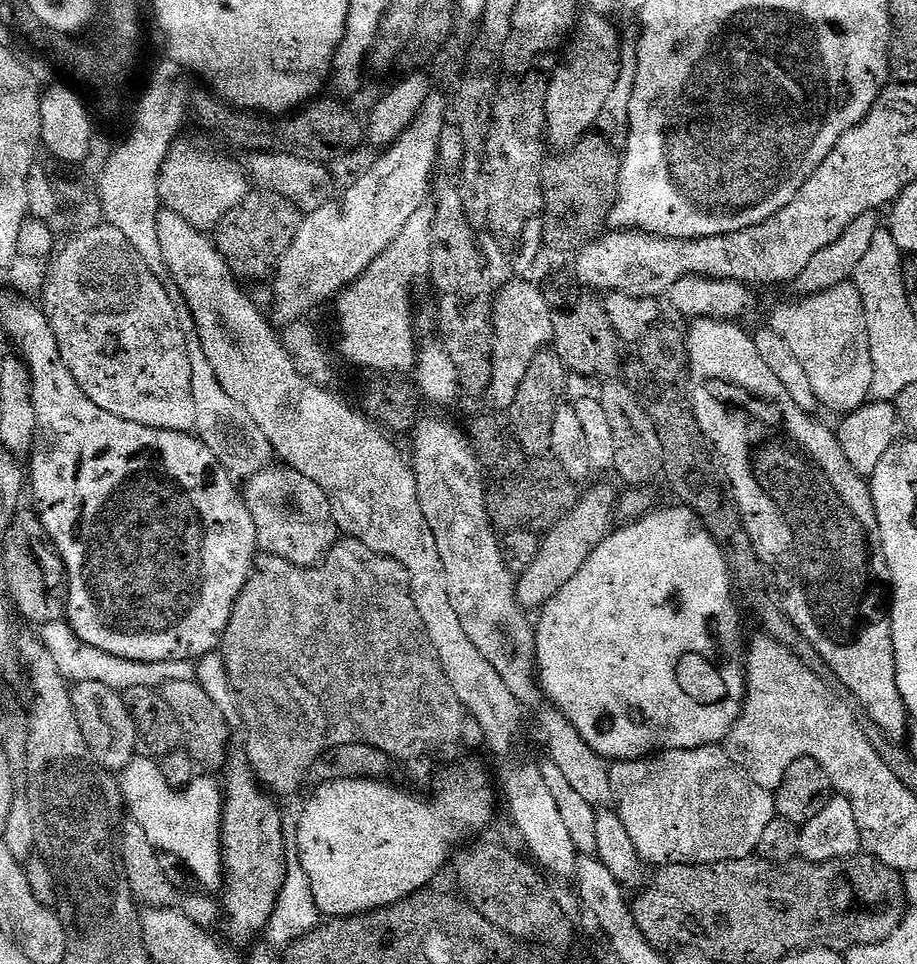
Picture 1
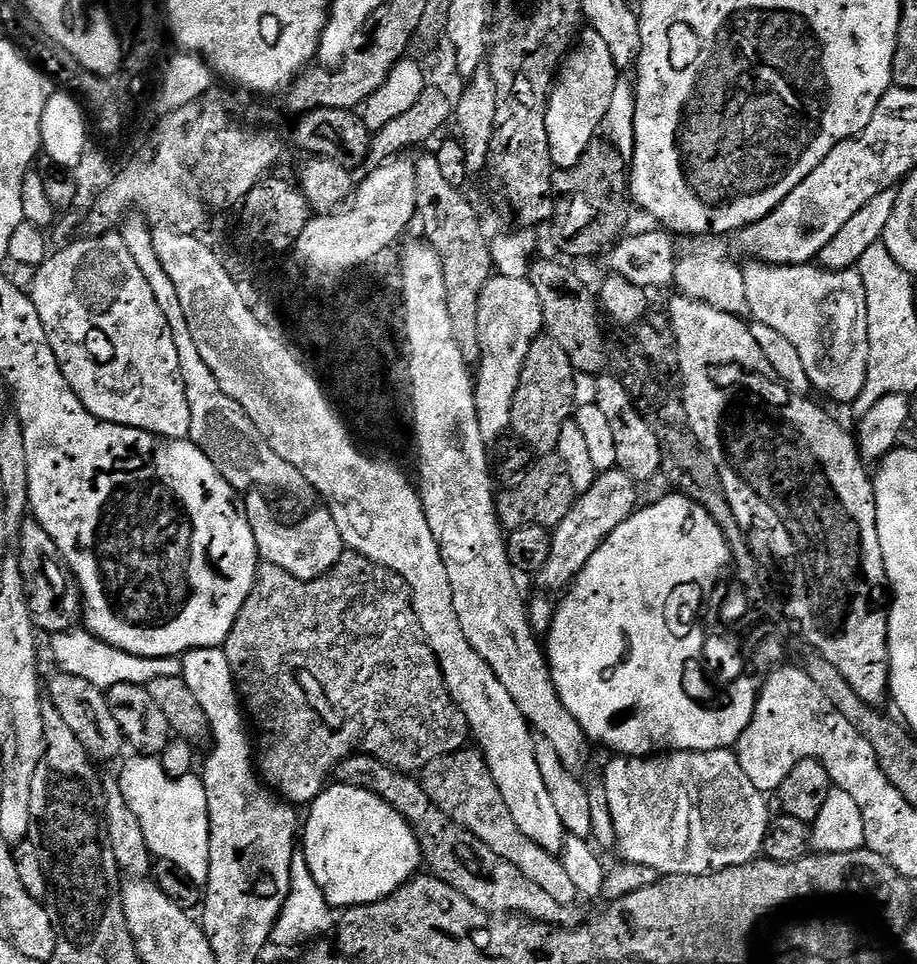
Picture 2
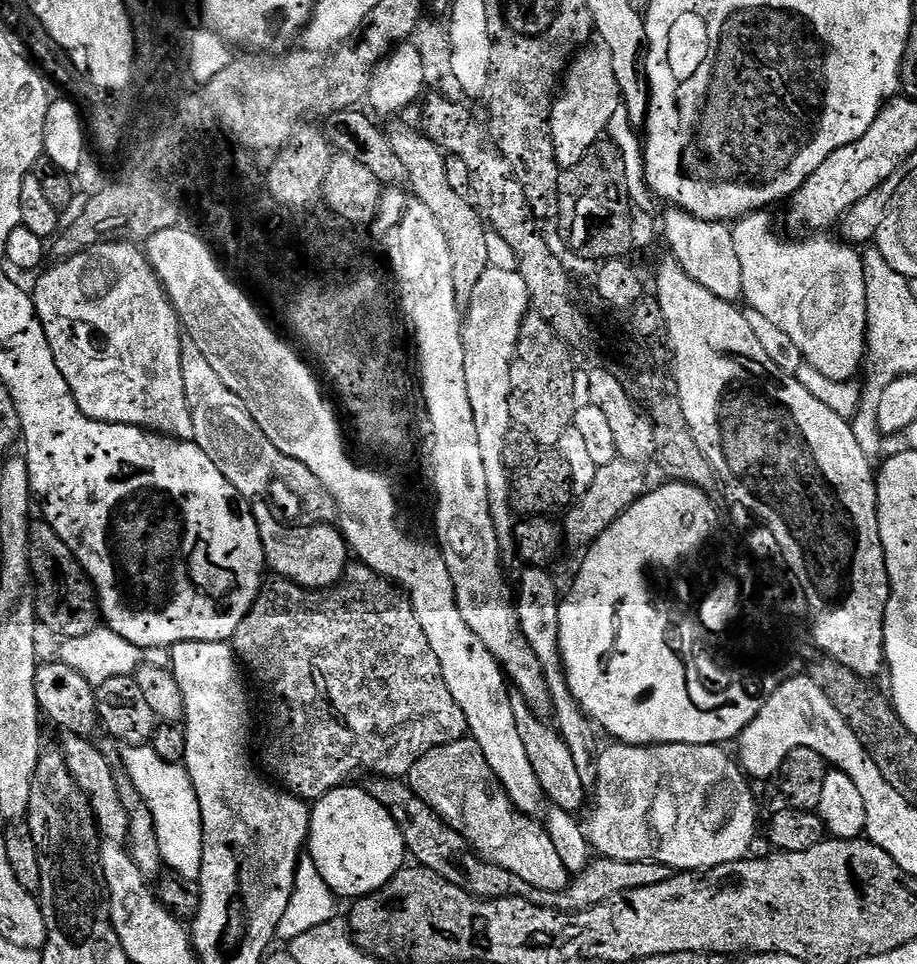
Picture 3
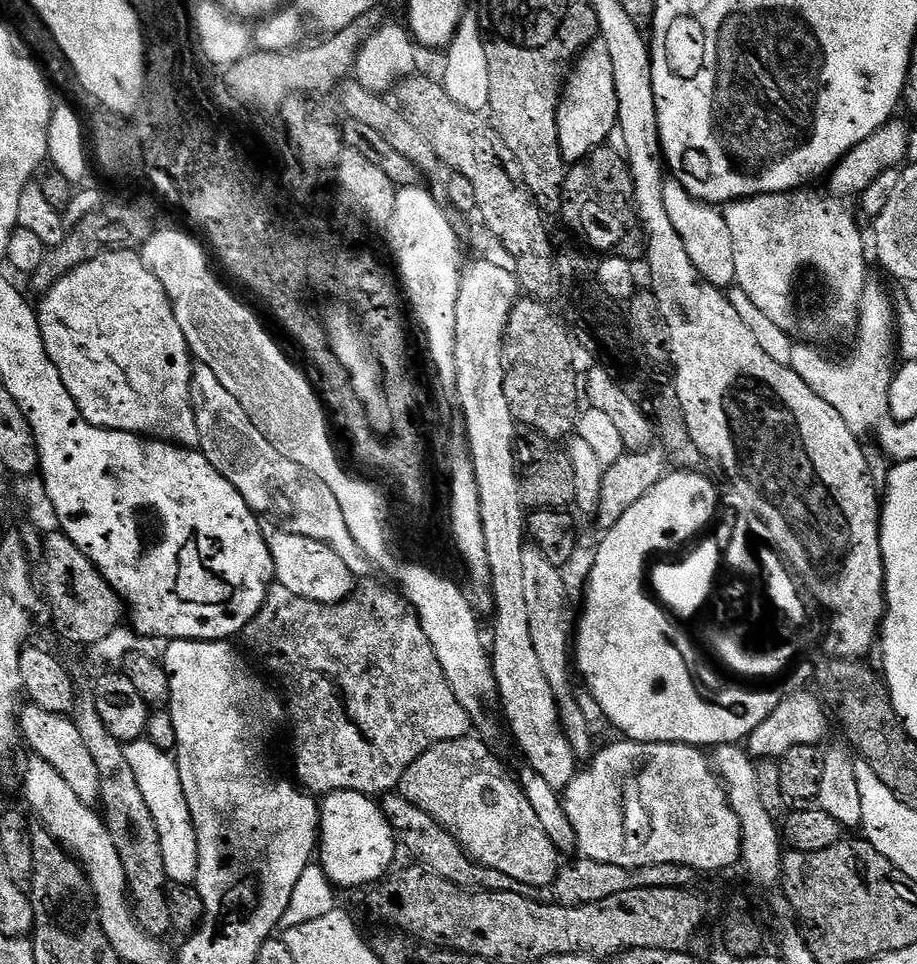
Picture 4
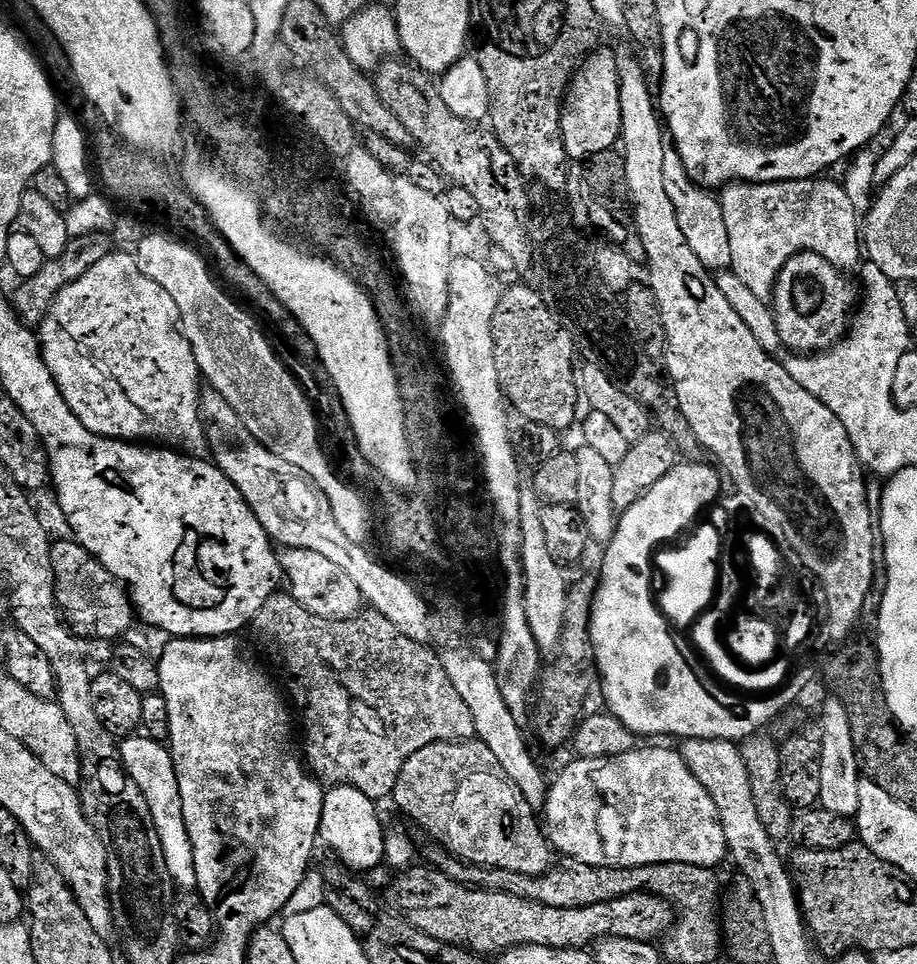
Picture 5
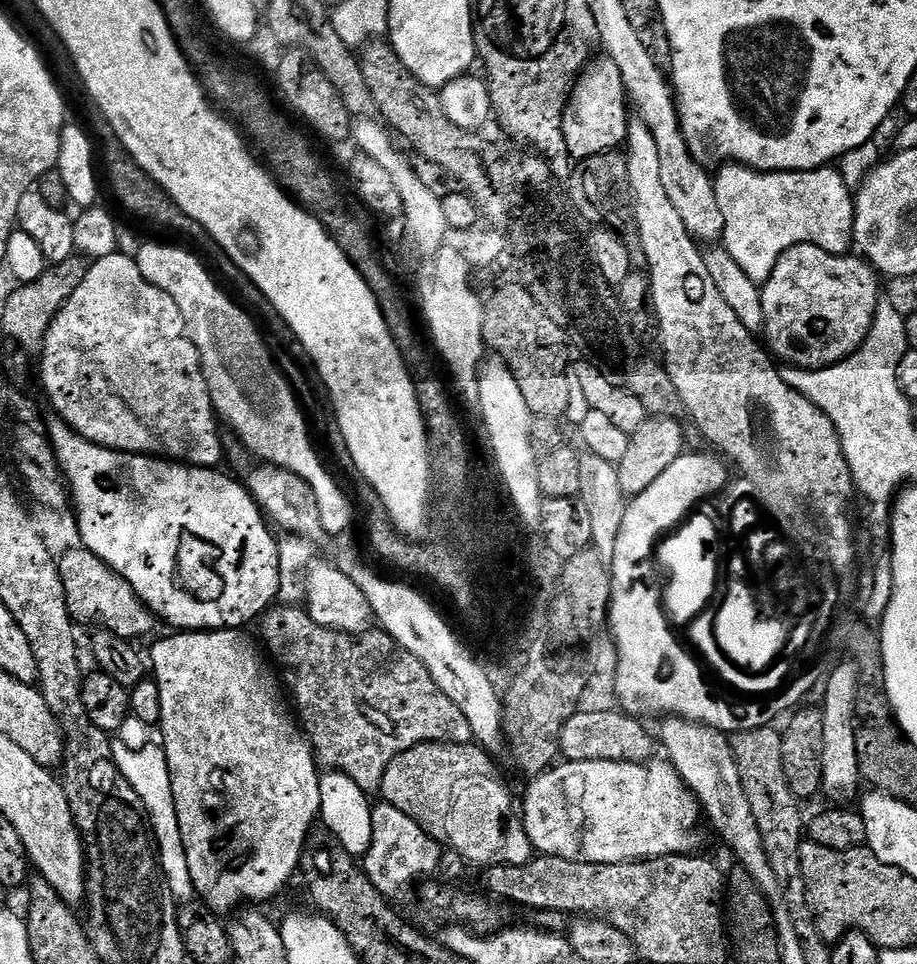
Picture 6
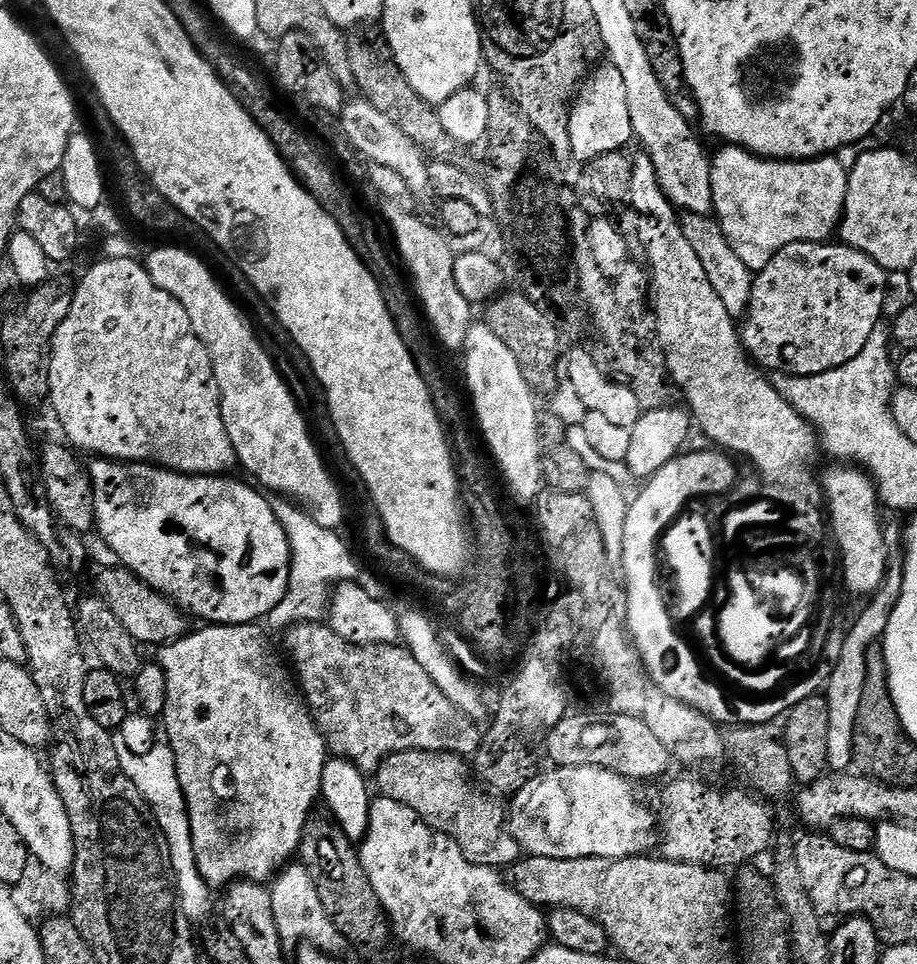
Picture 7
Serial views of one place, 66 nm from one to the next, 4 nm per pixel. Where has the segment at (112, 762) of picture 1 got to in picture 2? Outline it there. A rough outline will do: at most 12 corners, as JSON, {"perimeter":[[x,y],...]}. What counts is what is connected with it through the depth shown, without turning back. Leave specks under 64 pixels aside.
{"perimeter":[[65,672],[51,707],[97,761],[126,748],[105,689]]}

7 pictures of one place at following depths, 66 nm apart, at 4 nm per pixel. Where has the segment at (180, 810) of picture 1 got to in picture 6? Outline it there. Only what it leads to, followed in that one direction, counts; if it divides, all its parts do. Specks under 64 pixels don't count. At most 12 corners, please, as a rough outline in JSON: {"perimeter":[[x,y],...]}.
{"perimeter":[[113,743],[113,758],[146,806],[160,865],[177,901],[190,878],[163,747]]}

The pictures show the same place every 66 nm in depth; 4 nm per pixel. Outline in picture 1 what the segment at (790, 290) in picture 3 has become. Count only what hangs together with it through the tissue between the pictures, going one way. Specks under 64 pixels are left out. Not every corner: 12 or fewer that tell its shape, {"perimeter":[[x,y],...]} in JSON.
{"perimeter":[[839,284],[778,305],[770,327],[817,405],[869,403],[863,296]]}

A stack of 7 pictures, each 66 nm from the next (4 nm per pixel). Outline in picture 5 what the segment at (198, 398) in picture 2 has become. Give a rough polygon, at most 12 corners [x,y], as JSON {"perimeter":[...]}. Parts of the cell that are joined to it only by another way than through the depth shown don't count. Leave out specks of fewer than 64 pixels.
{"perimeter":[[216,391],[200,417],[213,463],[275,545],[356,552],[326,494],[262,446]]}

